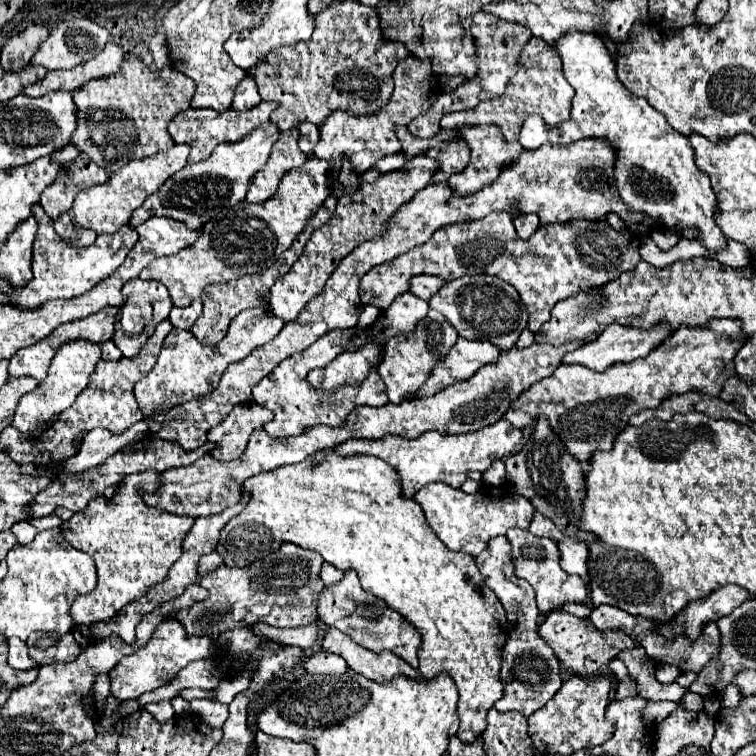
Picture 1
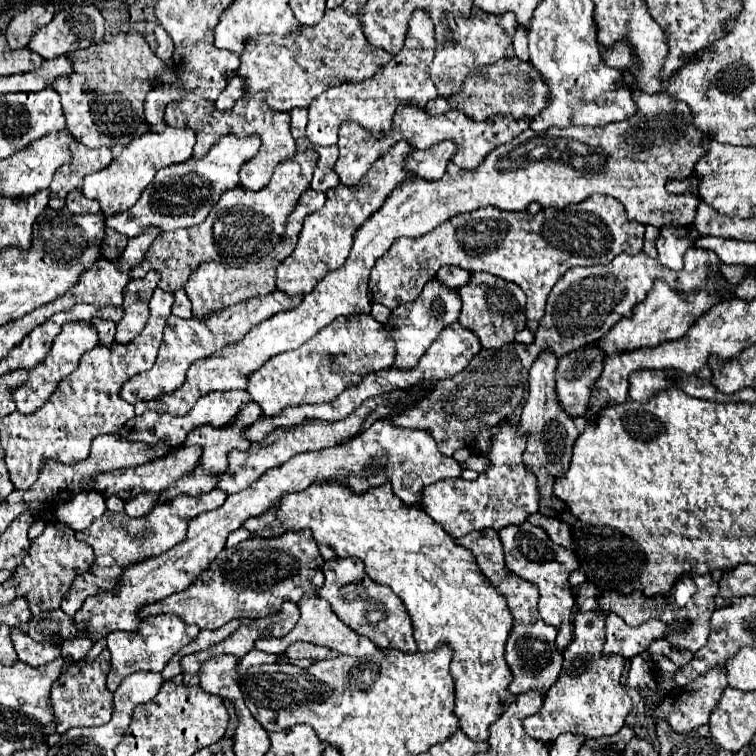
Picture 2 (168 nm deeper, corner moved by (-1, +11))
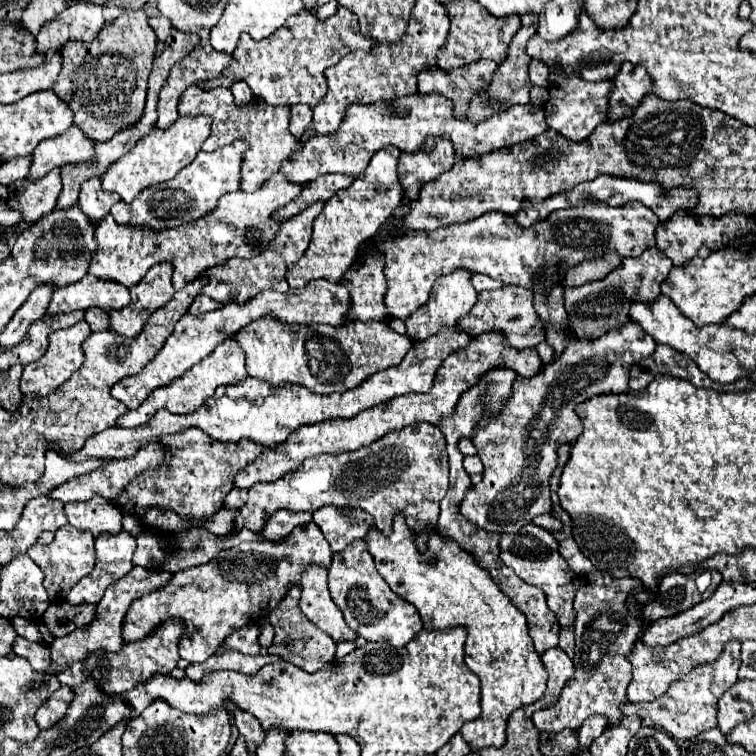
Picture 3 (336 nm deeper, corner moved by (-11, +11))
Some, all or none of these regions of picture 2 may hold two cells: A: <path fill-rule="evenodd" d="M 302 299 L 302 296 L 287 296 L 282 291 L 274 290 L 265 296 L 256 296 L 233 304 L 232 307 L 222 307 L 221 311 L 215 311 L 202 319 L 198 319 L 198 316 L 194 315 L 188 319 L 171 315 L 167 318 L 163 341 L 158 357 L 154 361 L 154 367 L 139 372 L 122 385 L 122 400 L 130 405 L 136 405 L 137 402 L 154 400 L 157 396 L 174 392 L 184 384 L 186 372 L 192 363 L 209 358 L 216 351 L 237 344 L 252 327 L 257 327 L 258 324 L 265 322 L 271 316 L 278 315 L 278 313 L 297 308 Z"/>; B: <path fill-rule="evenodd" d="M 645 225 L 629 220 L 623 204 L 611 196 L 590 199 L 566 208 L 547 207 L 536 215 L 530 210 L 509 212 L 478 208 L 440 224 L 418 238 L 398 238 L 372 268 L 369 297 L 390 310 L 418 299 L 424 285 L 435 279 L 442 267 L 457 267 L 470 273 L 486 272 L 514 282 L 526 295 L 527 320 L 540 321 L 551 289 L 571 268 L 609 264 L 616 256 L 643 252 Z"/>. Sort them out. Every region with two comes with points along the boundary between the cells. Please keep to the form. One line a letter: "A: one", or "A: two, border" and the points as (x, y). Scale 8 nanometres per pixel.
A: one
B: one

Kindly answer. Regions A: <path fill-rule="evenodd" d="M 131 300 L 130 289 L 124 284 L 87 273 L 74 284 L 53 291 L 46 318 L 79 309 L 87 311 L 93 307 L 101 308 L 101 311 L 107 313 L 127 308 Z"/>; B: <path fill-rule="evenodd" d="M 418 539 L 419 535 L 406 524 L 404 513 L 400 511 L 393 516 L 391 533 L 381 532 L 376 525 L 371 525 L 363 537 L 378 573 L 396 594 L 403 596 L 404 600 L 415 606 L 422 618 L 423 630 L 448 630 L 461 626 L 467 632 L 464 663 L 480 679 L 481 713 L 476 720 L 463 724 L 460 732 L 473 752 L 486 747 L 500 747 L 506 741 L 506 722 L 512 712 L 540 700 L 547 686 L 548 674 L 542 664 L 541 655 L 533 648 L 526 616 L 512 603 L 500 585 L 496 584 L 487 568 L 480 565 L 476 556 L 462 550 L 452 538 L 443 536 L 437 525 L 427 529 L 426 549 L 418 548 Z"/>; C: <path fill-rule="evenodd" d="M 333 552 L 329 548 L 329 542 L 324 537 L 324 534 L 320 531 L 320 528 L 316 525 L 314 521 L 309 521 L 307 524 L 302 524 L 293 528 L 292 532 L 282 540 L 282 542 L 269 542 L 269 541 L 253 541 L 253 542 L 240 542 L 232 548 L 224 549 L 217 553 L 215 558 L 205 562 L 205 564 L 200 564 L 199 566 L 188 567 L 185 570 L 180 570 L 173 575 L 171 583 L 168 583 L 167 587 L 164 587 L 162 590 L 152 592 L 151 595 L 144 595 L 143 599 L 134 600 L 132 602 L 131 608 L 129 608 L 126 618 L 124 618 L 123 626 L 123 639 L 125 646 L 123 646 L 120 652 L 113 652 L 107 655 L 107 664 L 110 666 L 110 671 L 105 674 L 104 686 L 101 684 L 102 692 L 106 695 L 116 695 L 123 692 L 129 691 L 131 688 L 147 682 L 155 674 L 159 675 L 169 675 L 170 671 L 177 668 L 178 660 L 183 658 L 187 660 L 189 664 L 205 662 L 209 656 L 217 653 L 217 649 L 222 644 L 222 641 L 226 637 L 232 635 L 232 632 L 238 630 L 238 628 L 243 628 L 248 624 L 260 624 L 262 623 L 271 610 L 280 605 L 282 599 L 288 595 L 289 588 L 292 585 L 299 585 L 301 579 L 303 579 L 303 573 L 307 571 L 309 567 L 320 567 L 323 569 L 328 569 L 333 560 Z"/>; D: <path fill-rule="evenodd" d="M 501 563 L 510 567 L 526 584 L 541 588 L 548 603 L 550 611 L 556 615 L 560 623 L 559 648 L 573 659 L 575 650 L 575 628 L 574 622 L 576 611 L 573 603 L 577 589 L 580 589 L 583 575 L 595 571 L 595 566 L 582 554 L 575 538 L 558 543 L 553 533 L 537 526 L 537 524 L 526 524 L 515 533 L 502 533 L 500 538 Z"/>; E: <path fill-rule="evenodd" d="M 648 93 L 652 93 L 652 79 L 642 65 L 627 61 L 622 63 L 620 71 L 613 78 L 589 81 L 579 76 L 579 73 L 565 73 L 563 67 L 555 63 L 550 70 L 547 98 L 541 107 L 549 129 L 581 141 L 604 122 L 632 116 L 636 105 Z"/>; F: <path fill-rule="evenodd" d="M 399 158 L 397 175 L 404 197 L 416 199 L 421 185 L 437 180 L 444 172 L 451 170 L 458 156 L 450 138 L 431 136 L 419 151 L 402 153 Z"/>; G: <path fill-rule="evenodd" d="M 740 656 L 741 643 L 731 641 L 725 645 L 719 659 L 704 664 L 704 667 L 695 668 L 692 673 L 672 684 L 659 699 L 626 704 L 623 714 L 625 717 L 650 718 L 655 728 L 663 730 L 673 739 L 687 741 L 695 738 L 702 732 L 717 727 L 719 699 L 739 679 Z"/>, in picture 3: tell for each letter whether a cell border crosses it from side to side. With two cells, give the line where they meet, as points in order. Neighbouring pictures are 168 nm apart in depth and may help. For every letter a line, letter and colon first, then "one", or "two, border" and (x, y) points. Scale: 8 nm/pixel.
A: one
B: one
C: two, border (125, 643), (144, 637), (164, 619), (179, 616), (185, 624), (178, 642), (180, 657)
D: two, border (559, 544), (558, 551), (567, 565), (576, 574), (581, 576)
E: two, border (612, 78), (613, 84), (608, 96), (609, 105), (607, 108), (607, 119), (609, 121)
F: one
G: one

